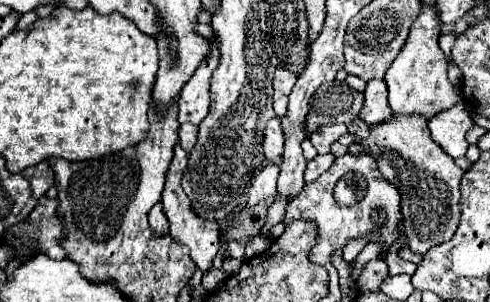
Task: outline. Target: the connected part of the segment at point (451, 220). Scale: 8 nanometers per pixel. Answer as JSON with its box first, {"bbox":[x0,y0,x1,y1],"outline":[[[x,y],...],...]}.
{"bbox":[364,115,464,255],"outline":[[[394,115],[384,123],[372,125],[370,135],[364,139],[364,149],[368,155],[372,155],[380,167],[380,175],[386,177],[398,191],[400,191],[400,207],[404,215],[404,227],[406,235],[410,239],[410,249],[418,255],[426,255],[434,245],[448,241],[460,221],[460,209],[458,209],[458,199],[460,199],[460,179],[464,175],[462,169],[454,163],[450,155],[446,155],[430,137],[428,129],[428,119],[422,115]]]}

